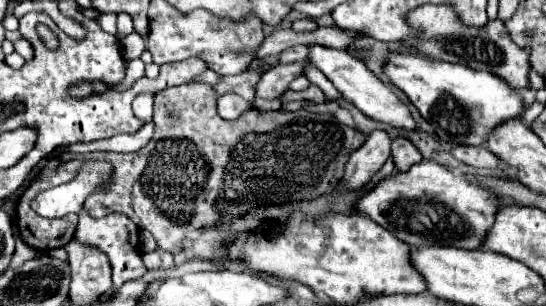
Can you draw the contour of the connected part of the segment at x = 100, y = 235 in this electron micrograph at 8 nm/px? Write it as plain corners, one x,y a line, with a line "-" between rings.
110,213
110,215
100,217
100,219
94,219
94,217
86,215
86,217
82,217
78,221
78,231
76,231
76,239
80,239
86,245
94,245
94,247
102,249
110,257
112,271
114,271
114,287
120,287
126,281
140,279
148,271
144,267
144,263
142,263
142,257
140,257
140,241
138,241
138,237
140,237
138,227
134,225
132,219
124,217
122,213

